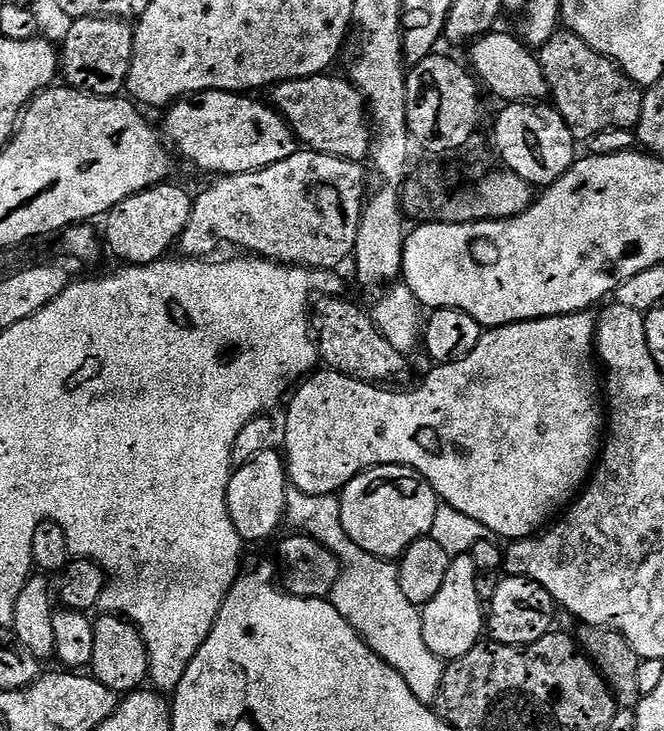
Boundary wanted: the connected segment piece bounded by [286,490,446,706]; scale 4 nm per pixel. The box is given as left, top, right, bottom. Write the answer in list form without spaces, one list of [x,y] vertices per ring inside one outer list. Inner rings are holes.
[[[295,490],[289,491],[286,520],[289,525],[292,523],[296,527],[293,529],[299,530],[303,535],[311,536],[313,540],[329,548],[340,560],[340,577],[338,582],[334,582],[334,590],[330,597],[334,610],[338,610],[338,614],[342,614],[342,618],[346,618],[346,622],[354,626],[354,630],[370,646],[370,650],[374,650],[374,654],[382,658],[382,662],[394,666],[394,670],[398,670],[398,674],[406,678],[406,686],[414,690],[414,698],[418,698],[418,702],[429,706],[435,705],[438,694],[442,690],[446,664],[434,655],[430,646],[426,646],[426,638],[422,636],[421,609],[402,594],[402,586],[399,585],[399,567],[391,559],[362,550],[362,546],[358,546],[348,537],[342,526],[339,495],[311,496]]]

